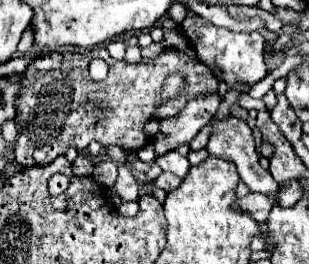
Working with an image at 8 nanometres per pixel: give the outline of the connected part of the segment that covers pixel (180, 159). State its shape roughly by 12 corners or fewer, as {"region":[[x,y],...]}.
{"region":[[179,152],[159,156],[155,162],[163,172],[185,178],[189,160]]}

